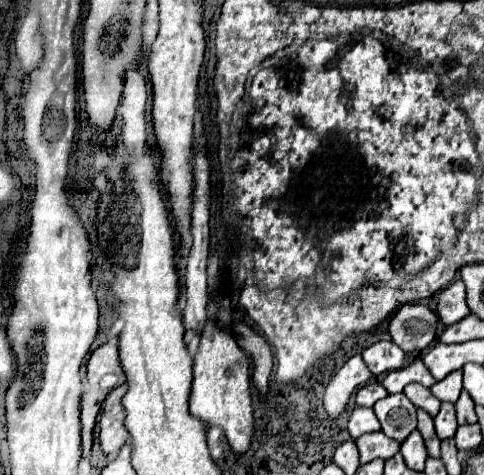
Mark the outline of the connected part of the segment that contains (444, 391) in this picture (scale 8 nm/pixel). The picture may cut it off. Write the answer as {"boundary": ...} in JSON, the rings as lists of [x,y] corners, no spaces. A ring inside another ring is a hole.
{"boundary":[[[454,370],[452,374],[448,374],[444,380],[436,382],[432,388],[432,394],[442,400],[442,402],[456,402],[460,392],[462,392],[462,370]]]}

